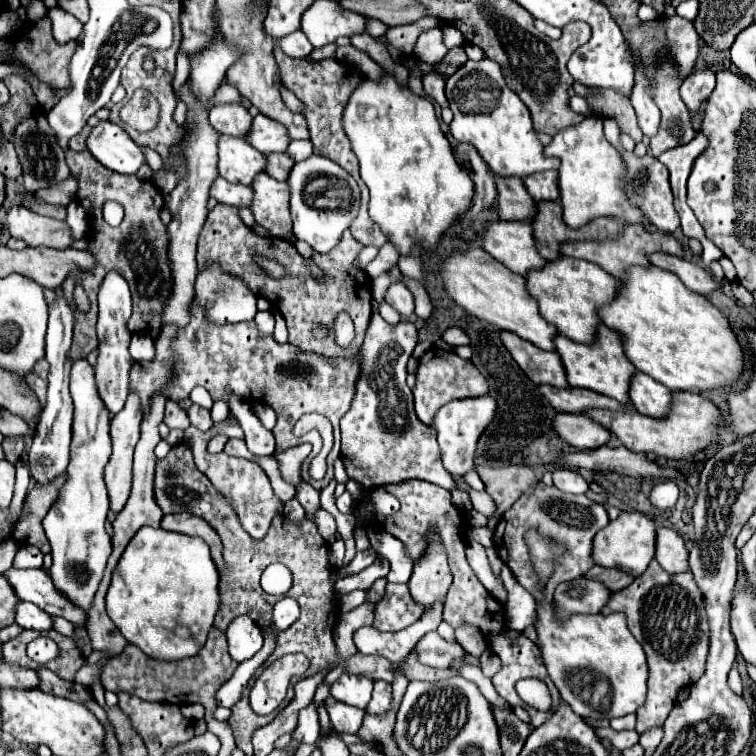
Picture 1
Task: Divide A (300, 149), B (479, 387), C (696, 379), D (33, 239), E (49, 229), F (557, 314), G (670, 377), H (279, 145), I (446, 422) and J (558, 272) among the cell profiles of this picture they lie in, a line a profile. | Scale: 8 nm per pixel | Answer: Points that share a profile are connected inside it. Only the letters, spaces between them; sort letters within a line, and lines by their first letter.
A
B
C G
D E
F J
H
I

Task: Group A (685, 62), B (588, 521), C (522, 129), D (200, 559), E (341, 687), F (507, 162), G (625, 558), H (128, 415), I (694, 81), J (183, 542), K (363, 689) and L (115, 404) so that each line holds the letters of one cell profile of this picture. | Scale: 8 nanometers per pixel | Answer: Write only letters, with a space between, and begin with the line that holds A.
A
B
C F
D J
E K
G
H
I
L

